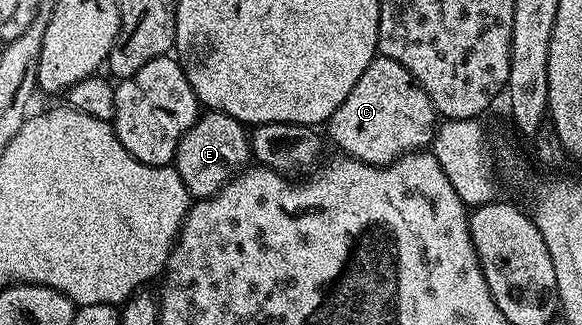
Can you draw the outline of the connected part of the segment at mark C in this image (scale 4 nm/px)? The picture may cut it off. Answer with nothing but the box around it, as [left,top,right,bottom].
[327,55,439,164]

